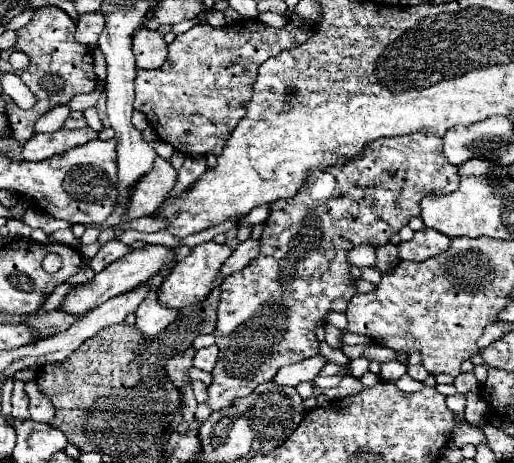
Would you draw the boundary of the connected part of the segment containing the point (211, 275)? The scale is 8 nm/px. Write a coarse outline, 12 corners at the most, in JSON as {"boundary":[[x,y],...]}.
{"boundary":[[196,245],[162,281],[158,301],[182,309],[214,289],[232,247]]}

